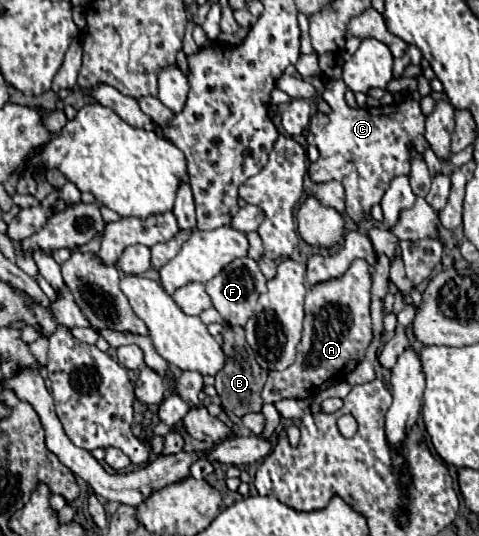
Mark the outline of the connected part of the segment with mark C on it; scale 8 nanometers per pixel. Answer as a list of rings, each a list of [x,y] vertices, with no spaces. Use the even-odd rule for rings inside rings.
[[[334,79],[326,83],[324,101],[332,107],[330,115],[316,113],[310,121],[306,139],[310,145],[316,145],[320,151],[318,161],[310,163],[310,177],[314,183],[322,181],[342,181],[346,189],[346,213],[358,223],[364,213],[370,213],[370,207],[374,203],[380,203],[384,191],[388,189],[390,181],[396,175],[408,175],[410,173],[410,149],[416,149],[418,153],[424,153],[428,147],[428,141],[424,139],[424,115],[420,111],[420,105],[416,101],[402,101],[398,105],[388,107],[376,107],[376,109],[350,109],[345,101],[347,87],[342,79]]]

